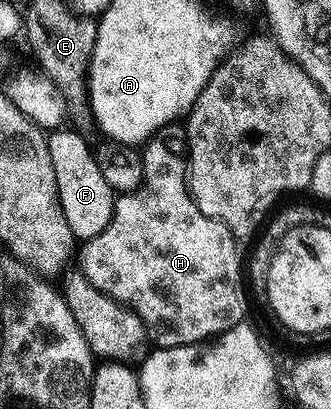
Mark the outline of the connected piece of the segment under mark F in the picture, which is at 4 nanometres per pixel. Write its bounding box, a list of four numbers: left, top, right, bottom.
[47,130,117,241]

